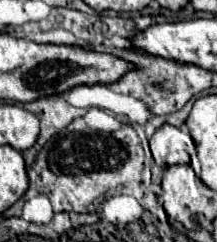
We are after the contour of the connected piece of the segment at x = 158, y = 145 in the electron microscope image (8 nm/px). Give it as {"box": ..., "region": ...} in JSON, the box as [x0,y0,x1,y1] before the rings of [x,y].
{"box":[149,125,193,165],"region":[[[163,125],[155,131],[155,135],[149,139],[151,153],[157,165],[177,165],[177,163],[189,163],[193,139],[189,133],[185,133],[179,127]]]}

